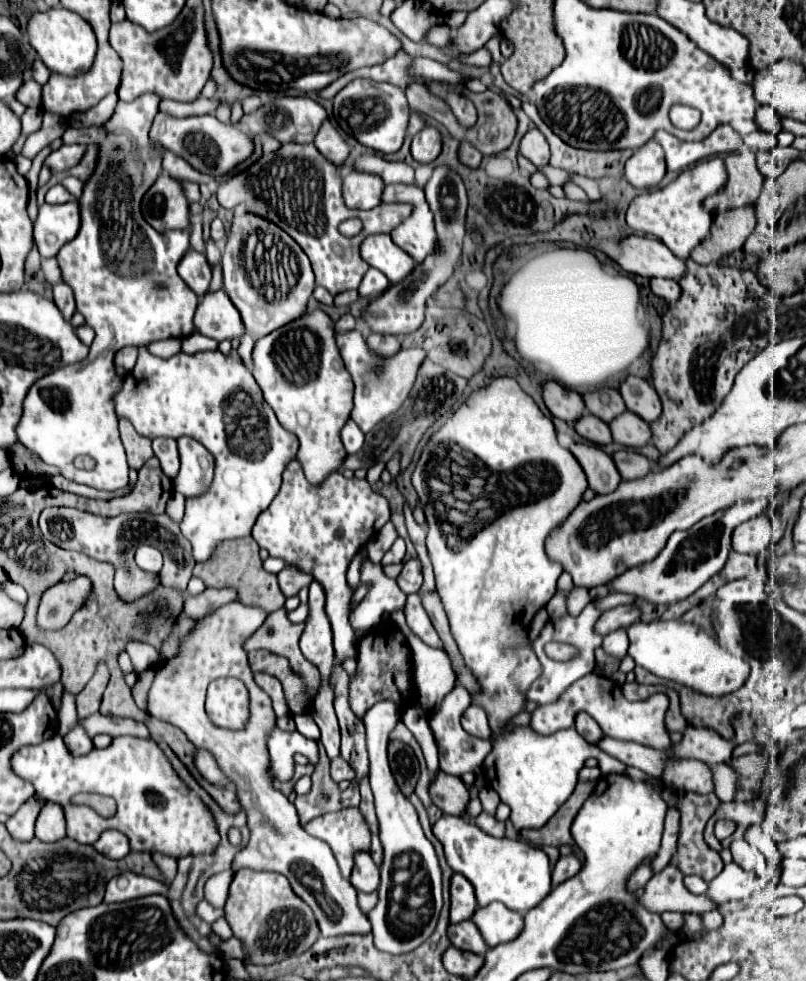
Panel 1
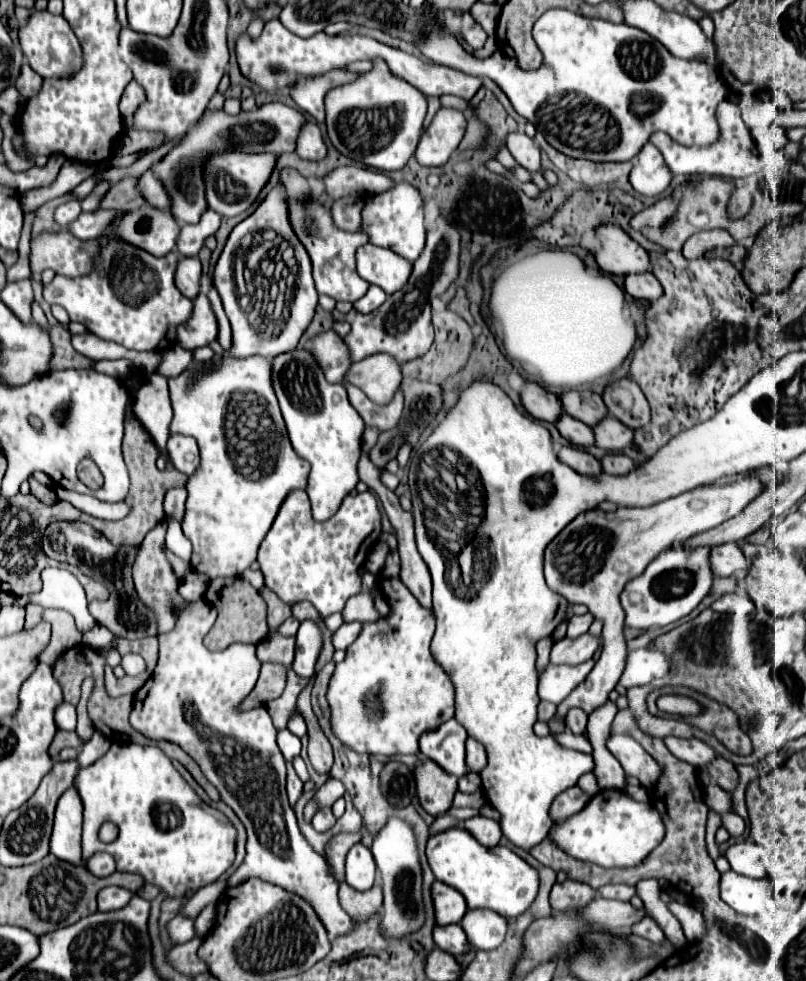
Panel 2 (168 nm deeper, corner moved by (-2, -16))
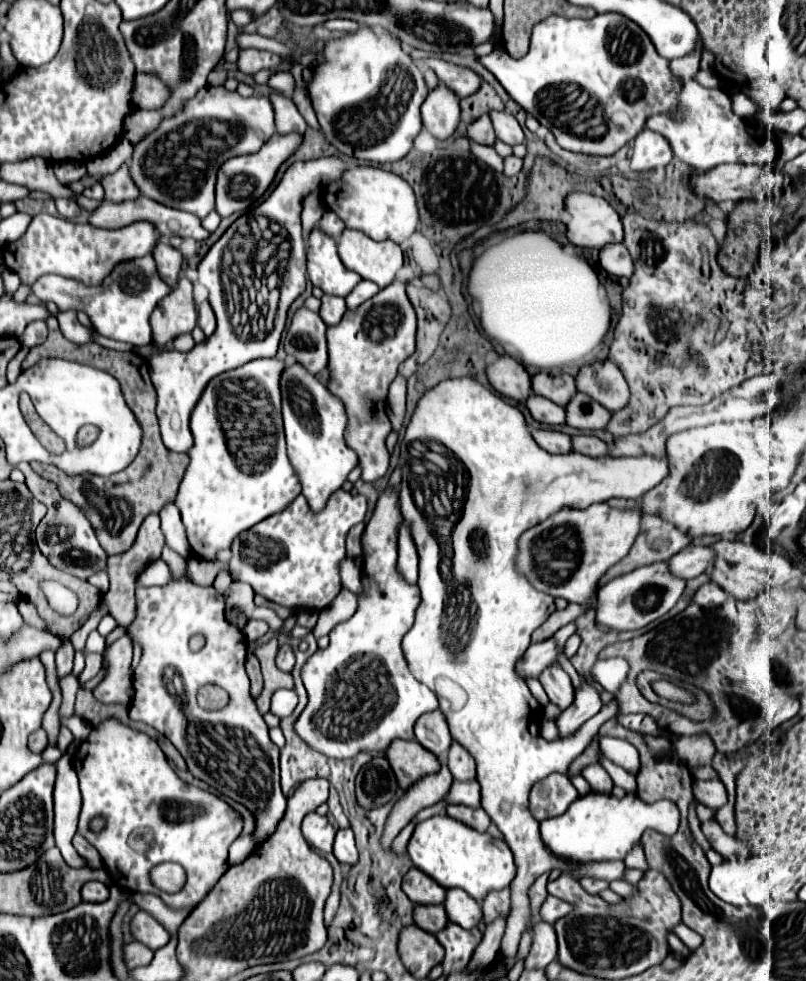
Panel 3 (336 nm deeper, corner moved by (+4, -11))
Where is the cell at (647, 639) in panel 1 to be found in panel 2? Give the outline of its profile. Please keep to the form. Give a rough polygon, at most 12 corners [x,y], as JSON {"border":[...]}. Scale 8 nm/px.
{"border":[[657,650],[627,654],[619,684],[649,684],[671,670]]}

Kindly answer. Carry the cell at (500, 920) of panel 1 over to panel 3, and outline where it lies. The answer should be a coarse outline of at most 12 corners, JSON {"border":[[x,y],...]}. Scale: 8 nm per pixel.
{"border":[[447,889],[447,917],[463,929],[479,927],[481,905],[461,889]]}

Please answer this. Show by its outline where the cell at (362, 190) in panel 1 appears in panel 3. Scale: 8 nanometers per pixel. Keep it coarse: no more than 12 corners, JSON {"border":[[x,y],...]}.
{"border":[[325,211],[319,227],[333,239],[341,237],[345,223],[333,213]]}

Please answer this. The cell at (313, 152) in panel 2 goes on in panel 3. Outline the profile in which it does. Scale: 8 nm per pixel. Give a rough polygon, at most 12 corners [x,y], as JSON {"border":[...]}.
{"border":[[269,95],[275,109],[279,135],[307,129],[295,103],[281,95]]}

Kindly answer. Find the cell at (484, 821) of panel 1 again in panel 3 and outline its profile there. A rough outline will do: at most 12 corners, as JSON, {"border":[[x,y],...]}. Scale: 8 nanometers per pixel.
{"border":[[449,805],[447,815],[485,833],[491,825],[481,807]]}

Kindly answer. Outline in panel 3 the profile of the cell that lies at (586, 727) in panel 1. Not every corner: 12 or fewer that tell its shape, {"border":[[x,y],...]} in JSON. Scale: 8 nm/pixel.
{"border":[[553,665],[539,675],[549,701],[565,711],[573,703],[571,677]]}

